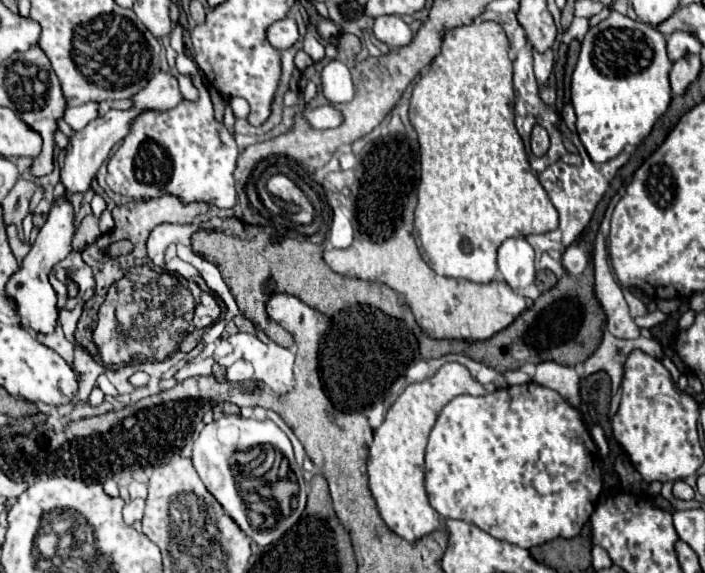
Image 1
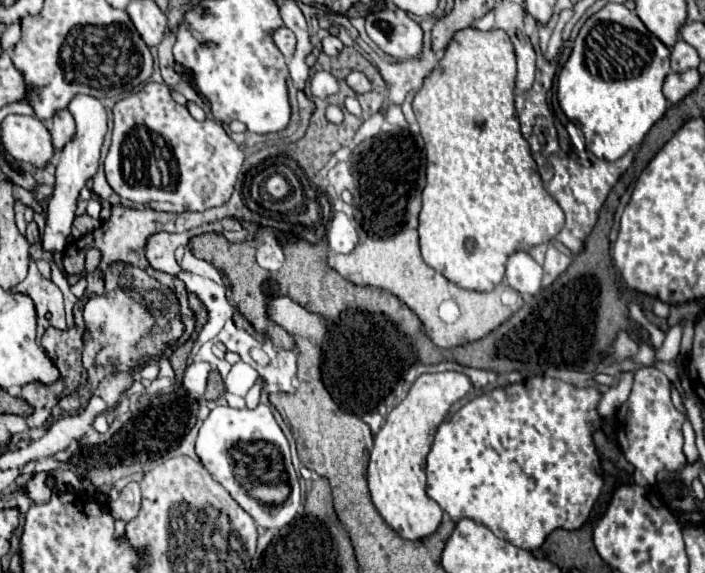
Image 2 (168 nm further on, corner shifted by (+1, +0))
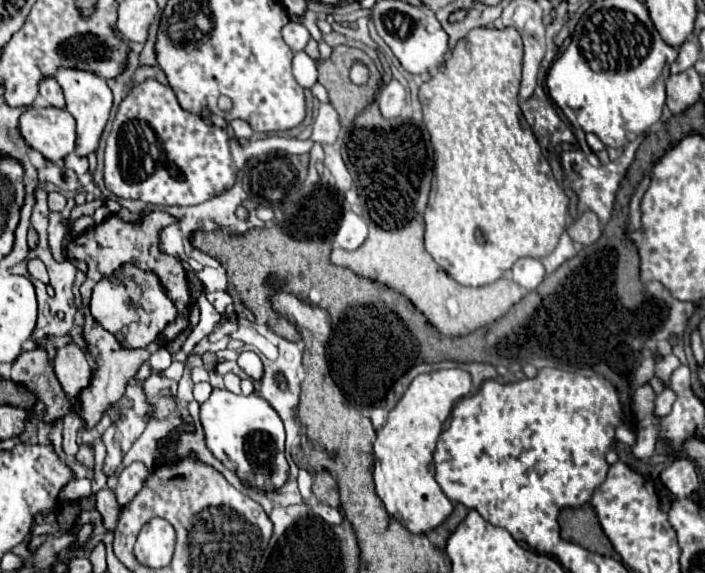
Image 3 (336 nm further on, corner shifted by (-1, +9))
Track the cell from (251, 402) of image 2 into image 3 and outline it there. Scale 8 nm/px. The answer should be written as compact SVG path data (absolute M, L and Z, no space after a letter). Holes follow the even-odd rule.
M252 351L240 353L238 365L240 365L250 377L254 377L256 381L262 377L262 361L260 361L260 357L258 357L256 353L252 353Z

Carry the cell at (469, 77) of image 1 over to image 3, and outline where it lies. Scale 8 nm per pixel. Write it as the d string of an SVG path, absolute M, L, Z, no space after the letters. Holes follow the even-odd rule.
M506 27L506 29L472 29L470 31L470 47L468 47L468 39L460 39L456 43L456 47L452 49L450 59L432 75L430 81L422 83L420 87L420 103L422 103L422 111L424 111L424 125L430 133L432 139L432 147L434 147L434 157L436 157L436 165L434 165L434 185L430 191L430 201L428 201L428 209L424 213L424 221L426 221L426 235L424 235L424 243L426 243L426 251L432 255L432 259L450 275L454 277L460 285L466 287L482 287L482 285L490 285L494 281L498 281L500 277L504 277L514 261L522 259L522 257L546 257L548 253L552 253L552 249L558 245L560 235L566 229L566 215L568 215L568 197L564 193L564 189L558 185L558 181L552 175L552 169L548 165L548 173L542 169L542 149L530 129L530 125L526 123L526 119L522 117L522 111L518 107L518 89L520 89L520 71L522 71L522 37L518 35L516 29Z

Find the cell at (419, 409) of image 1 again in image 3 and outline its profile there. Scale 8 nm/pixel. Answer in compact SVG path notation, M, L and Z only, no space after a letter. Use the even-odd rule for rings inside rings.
M438 369L418 375L390 411L386 425L378 431L378 439L373 445L376 493L386 505L386 511L410 533L426 533L438 527L454 509L452 501L434 479L432 455L442 433L442 423L450 415L454 403L468 395L470 389L472 379L464 369Z

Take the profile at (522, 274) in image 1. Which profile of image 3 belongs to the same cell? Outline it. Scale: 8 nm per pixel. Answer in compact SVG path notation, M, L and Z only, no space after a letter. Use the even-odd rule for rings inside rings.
M524 257L524 259L518 259L512 267L512 279L526 291L534 291L542 283L544 275L546 275L546 271L544 271L544 265L540 259Z

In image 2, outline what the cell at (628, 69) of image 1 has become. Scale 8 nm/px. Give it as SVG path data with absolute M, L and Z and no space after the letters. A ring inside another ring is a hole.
M606 4L600 12L590 16L580 28L574 50L558 76L558 102L570 122L582 130L586 148L602 158L622 158L634 144L640 144L652 124L666 112L666 98L662 94L662 82L670 72L670 50L642 24L642 20L622 4Z

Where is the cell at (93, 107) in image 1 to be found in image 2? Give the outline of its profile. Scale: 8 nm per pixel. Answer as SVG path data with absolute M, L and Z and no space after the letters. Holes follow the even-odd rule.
M78 94L70 102L68 110L76 120L76 138L64 146L64 150L60 152L58 166L56 166L56 186L54 186L52 198L48 200L46 230L42 234L42 248L46 252L64 252L66 250L68 236L70 236L70 230L72 230L72 222L74 222L74 216L76 216L76 204L78 204L80 190L98 170L100 146L102 146L102 140L104 140L104 134L106 134L106 110L104 110L102 102L98 98Z

